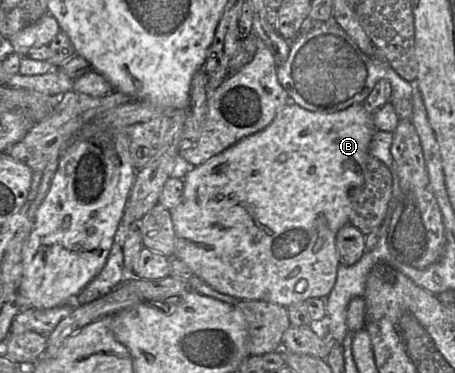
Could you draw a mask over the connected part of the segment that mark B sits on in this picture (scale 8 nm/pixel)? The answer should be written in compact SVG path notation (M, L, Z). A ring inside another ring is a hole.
M290 101L278 111L266 128L243 138L204 164L195 166L183 178L184 191L181 201L170 210L175 232L174 257L181 259L194 275L204 280L214 290L238 300L266 301L288 307L312 297L327 298L335 285L340 265L336 235L342 226L349 223L351 210L349 191L364 181L365 166L370 156L369 145L377 130L373 124L372 114L374 113L369 113L363 104L354 104L337 112L323 113L304 109Z

